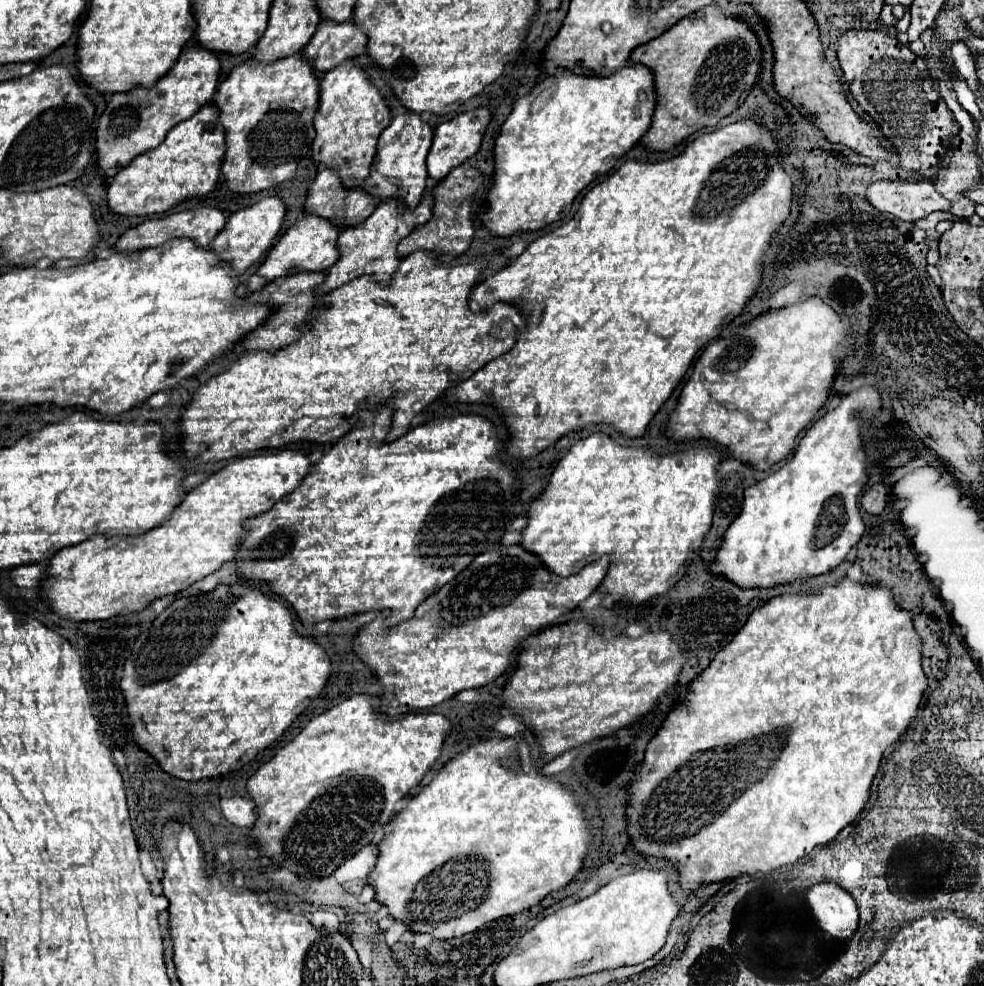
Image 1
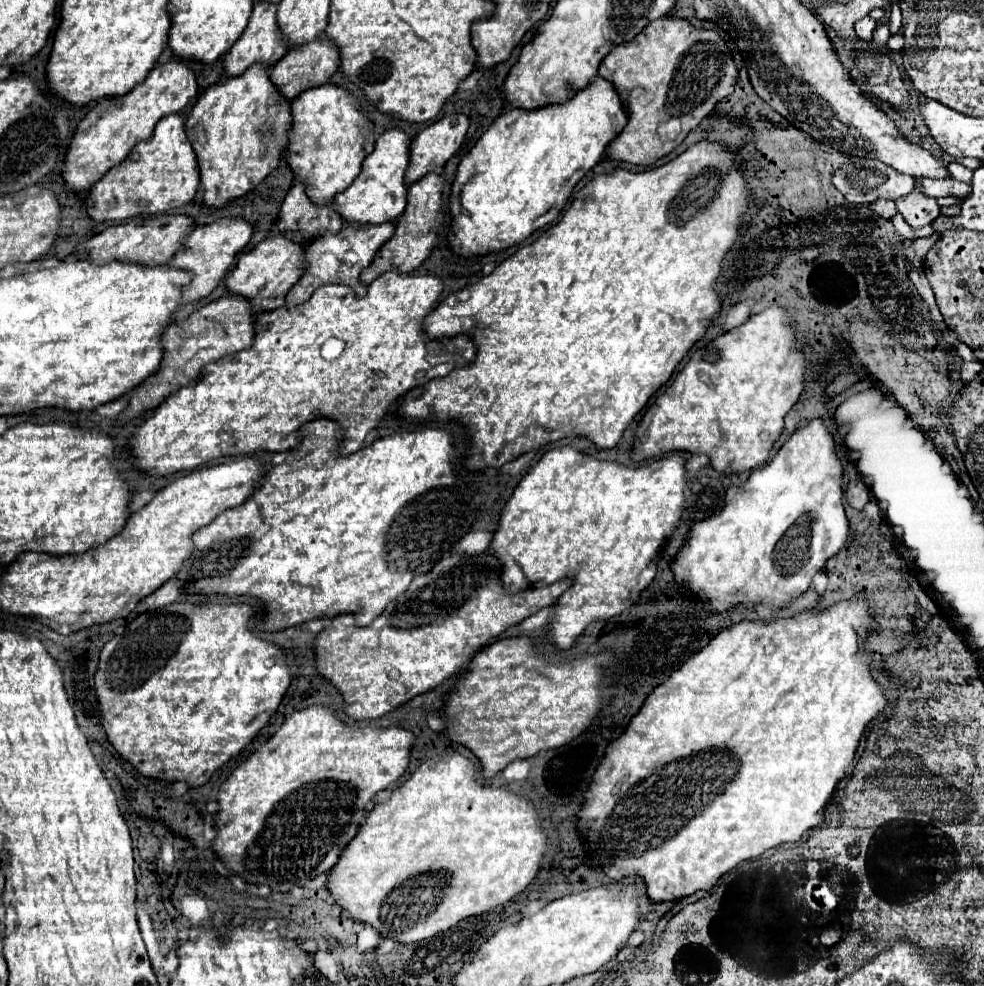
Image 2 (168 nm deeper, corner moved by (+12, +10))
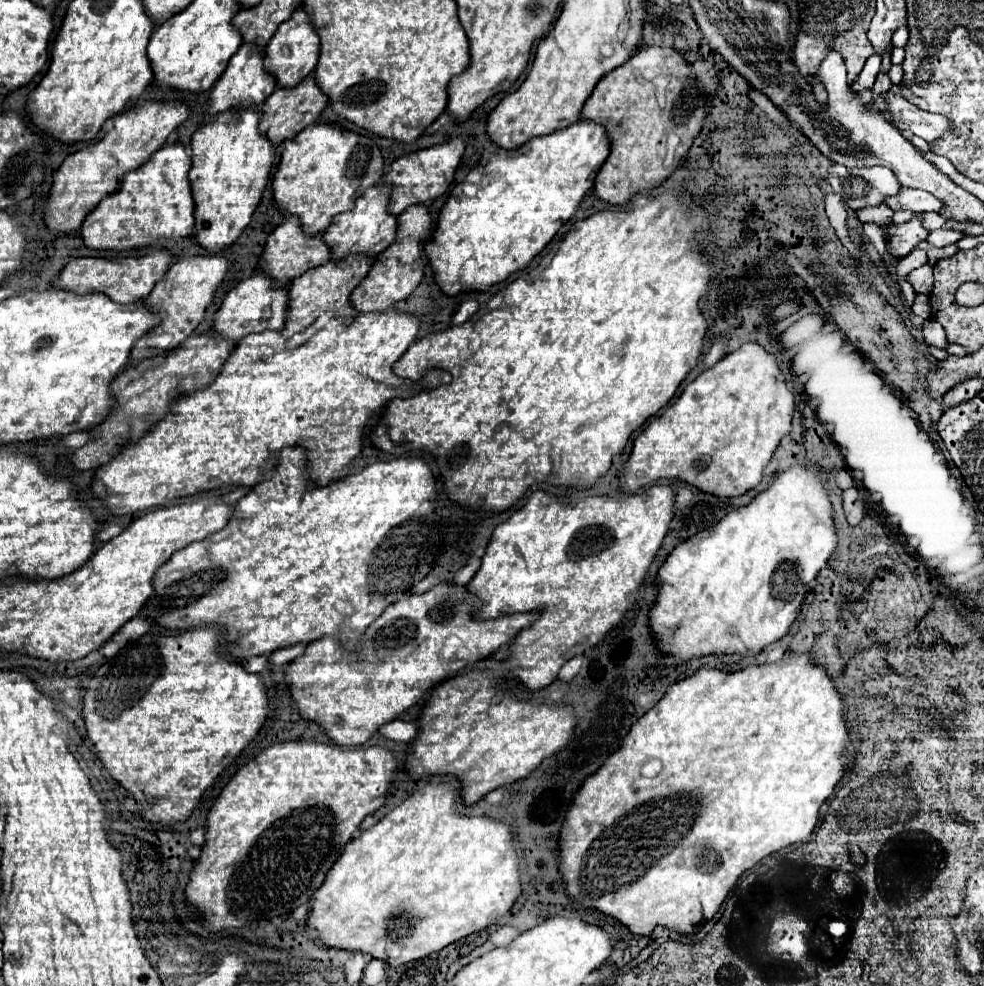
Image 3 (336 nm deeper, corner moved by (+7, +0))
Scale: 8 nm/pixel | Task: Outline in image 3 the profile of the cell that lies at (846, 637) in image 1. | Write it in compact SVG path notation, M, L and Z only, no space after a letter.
M785 653L775 663L747 665L739 671L725 669L697 669L691 677L677 681L667 689L661 701L655 703L637 723L633 723L629 735L623 739L621 747L601 765L597 773L585 779L579 787L573 805L567 811L565 827L561 829L561 857L559 869L567 883L567 895L581 903L583 907L593 907L605 915L615 917L631 929L635 935L651 935L657 925L663 925L681 935L691 935L695 925L711 919L727 893L733 889L743 871L757 865L763 857L785 849L793 843L809 841L817 821L821 805L831 797L837 783L845 775L845 753L853 751L853 741L849 735L847 709L843 695L835 689L823 665L813 663L811 653Z

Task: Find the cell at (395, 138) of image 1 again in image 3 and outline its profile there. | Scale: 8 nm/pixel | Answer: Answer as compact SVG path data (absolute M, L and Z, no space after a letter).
M377 183L369 187L357 201L355 207L347 213L339 213L333 217L329 229L325 231L325 241L333 249L333 259L347 257L349 253L367 253L375 257L383 249L387 249L397 235L397 217L389 213L389 203L391 203L391 185Z

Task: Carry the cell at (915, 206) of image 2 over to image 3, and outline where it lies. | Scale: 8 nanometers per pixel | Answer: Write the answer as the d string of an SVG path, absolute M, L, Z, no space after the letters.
M913 213L909 223L891 225L885 233L889 239L889 249L895 257L905 257L911 249L915 249L929 235L929 231L923 227L921 213Z

